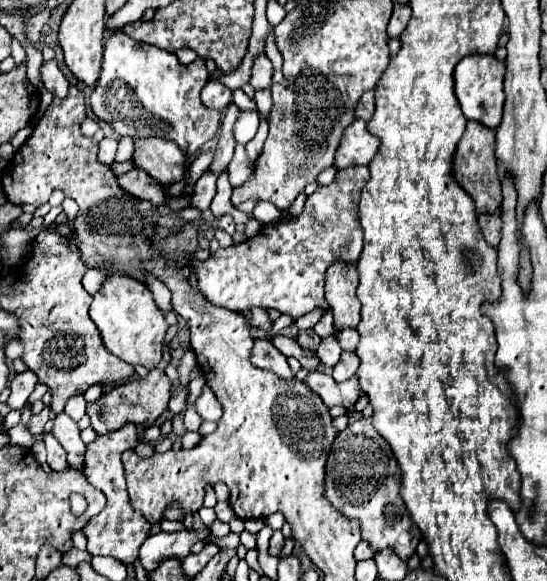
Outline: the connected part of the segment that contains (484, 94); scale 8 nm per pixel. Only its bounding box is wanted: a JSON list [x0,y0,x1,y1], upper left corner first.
[453,54,505,128]

